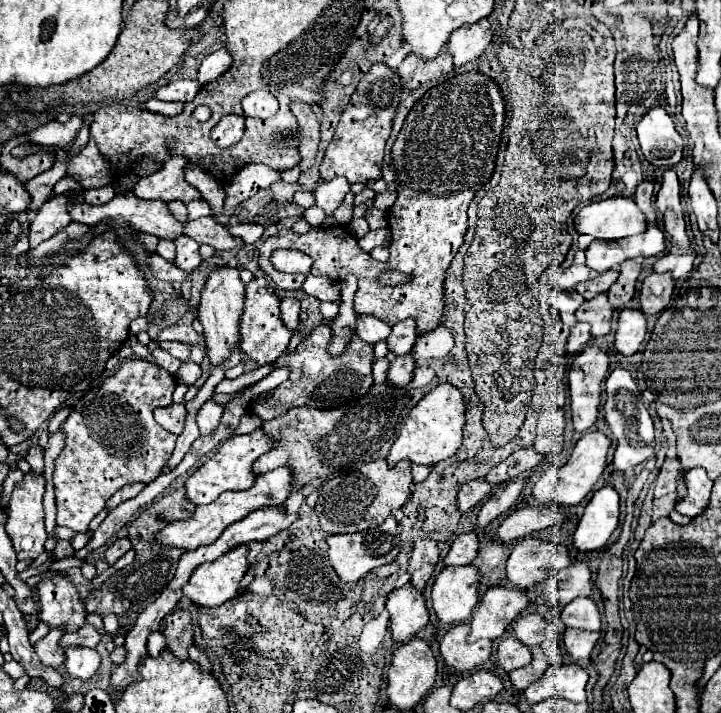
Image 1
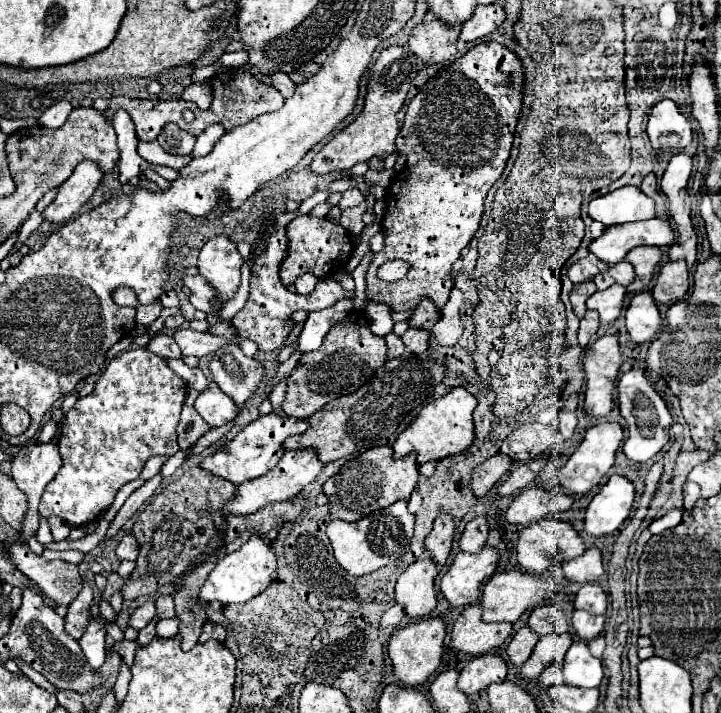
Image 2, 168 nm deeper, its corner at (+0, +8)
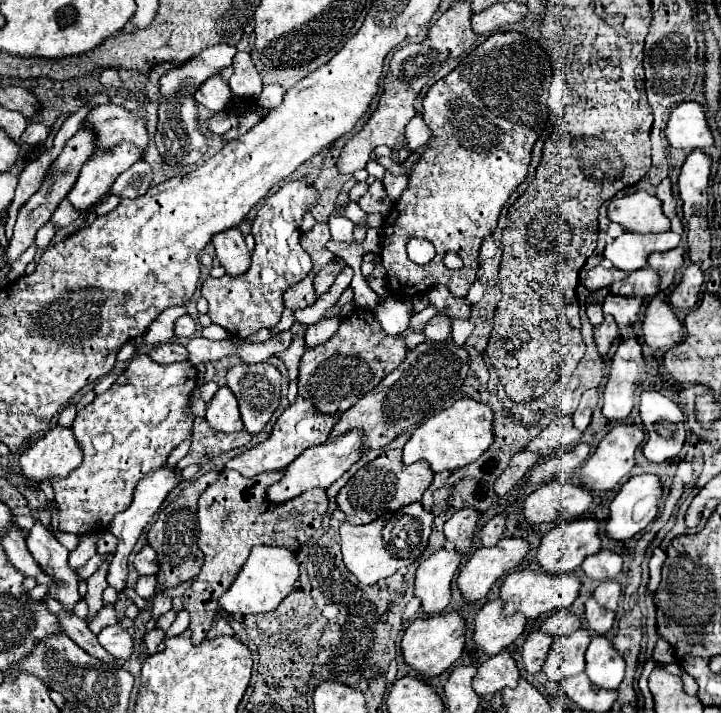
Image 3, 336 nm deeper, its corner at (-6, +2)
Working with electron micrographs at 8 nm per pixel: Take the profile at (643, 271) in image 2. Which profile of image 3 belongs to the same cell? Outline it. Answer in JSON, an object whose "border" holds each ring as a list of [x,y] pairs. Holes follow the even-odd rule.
{"border":[[[676,246],[676,250],[668,250],[662,254],[650,254],[648,266],[660,274],[664,290],[676,284],[676,272],[684,264],[684,254],[686,250],[682,246]]]}

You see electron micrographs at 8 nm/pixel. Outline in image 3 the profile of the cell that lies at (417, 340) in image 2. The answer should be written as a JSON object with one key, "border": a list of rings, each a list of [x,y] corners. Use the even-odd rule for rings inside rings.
{"border":[[[436,314],[426,326],[424,326],[424,334],[426,340],[432,342],[444,342],[450,334],[450,326],[452,326],[452,318],[446,318],[446,314]]]}

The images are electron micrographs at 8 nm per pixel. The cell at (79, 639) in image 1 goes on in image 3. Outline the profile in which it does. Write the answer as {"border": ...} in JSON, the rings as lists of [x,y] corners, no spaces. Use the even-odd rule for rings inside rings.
{"border":[[[160,590],[160,592],[156,594],[156,598],[154,598],[154,620],[158,620],[158,616],[164,614],[164,612],[168,612],[170,608],[172,608],[170,596],[166,596],[166,592]]]}

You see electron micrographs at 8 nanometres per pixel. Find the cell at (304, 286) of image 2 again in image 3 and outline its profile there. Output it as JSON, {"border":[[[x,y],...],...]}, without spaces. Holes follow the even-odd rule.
{"border":[[[334,258],[326,268],[322,268],[316,278],[314,278],[314,288],[316,288],[316,294],[324,294],[328,292],[328,288],[334,284],[336,276],[342,272],[342,268],[346,266],[346,262],[342,258]]]}

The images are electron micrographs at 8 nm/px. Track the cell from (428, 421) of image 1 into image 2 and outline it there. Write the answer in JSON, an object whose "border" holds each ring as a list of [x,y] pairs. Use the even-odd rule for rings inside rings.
{"border":[[[452,388],[442,398],[426,404],[418,416],[410,422],[410,426],[398,434],[394,442],[394,456],[402,458],[408,452],[416,452],[418,464],[442,460],[446,456],[456,456],[464,452],[474,440],[474,424],[472,424],[472,410],[476,408],[476,398],[466,388]]]}

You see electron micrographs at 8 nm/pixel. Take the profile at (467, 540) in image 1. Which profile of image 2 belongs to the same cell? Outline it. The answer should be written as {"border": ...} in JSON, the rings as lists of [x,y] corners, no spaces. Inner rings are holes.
{"border":[[[478,516],[478,518],[474,518],[472,522],[466,524],[458,546],[460,546],[462,552],[476,554],[476,552],[480,552],[480,548],[486,544],[486,538],[488,538],[486,518],[484,518],[484,516]]]}

